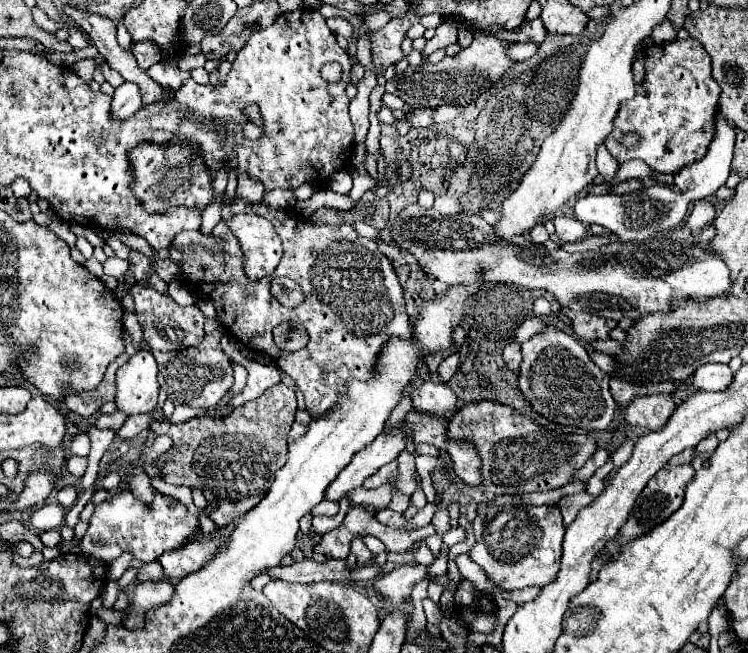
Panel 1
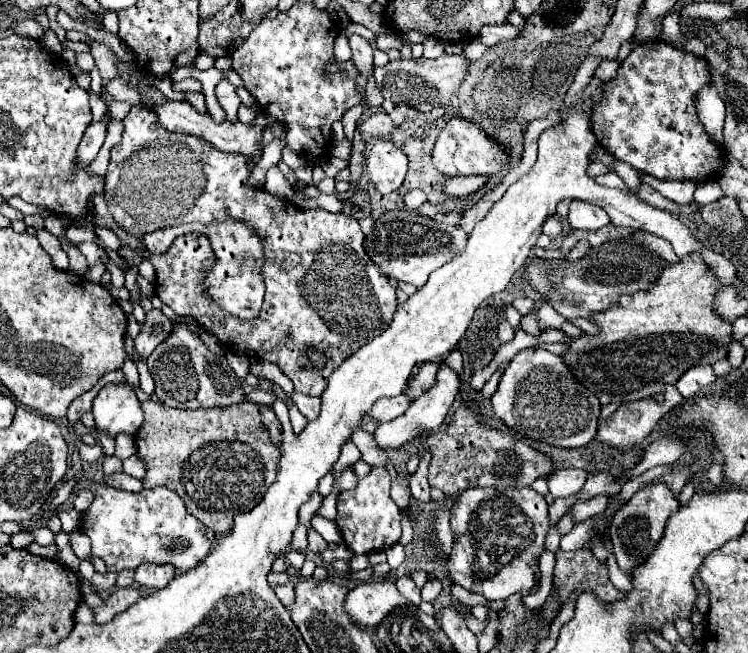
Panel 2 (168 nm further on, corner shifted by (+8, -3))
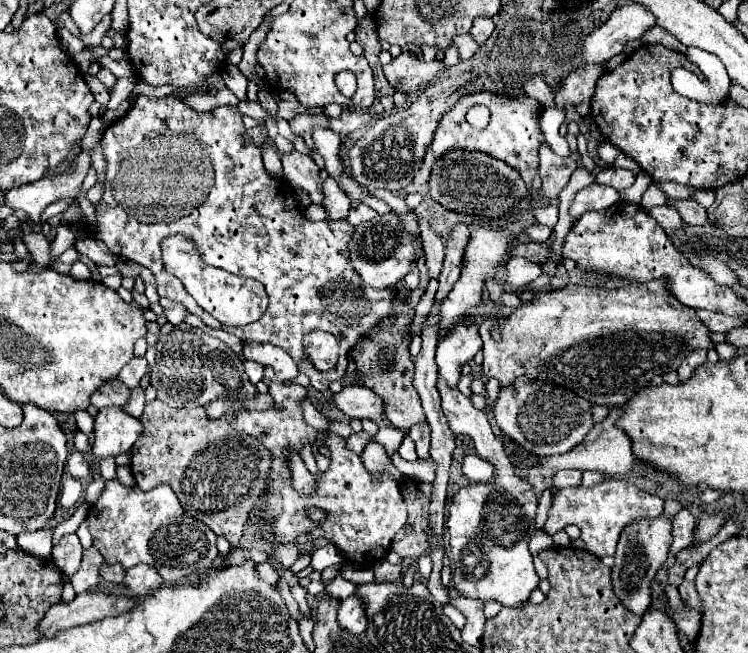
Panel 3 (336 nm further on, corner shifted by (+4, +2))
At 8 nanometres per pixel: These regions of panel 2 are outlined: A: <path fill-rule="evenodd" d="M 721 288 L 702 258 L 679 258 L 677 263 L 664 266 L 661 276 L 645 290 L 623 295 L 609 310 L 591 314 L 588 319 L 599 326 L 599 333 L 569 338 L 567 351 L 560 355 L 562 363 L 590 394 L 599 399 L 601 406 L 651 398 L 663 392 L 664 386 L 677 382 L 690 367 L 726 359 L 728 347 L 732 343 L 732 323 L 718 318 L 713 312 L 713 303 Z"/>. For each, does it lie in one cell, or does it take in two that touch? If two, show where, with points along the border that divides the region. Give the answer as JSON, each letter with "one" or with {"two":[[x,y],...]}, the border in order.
{"A":"one"}

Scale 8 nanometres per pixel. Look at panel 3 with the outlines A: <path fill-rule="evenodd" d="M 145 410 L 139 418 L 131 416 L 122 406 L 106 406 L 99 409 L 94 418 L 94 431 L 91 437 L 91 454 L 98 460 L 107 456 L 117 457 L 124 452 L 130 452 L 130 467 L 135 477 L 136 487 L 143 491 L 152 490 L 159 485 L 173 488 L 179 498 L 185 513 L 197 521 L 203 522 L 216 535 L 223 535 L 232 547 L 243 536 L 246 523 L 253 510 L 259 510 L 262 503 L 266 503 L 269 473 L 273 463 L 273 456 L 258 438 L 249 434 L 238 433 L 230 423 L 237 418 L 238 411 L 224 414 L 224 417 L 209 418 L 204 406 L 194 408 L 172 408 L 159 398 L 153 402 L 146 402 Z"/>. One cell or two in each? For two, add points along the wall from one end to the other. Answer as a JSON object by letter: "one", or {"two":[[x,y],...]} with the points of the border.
{"A":{"two":[[139,418],[142,430],[130,451]]}}

